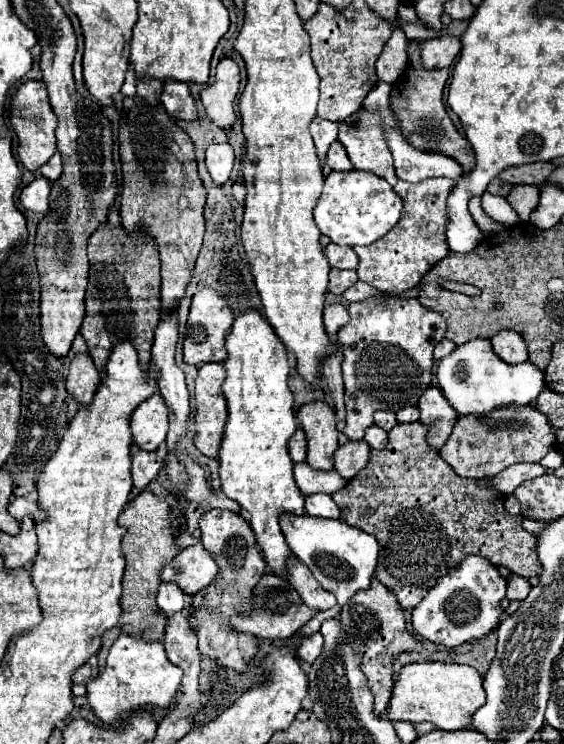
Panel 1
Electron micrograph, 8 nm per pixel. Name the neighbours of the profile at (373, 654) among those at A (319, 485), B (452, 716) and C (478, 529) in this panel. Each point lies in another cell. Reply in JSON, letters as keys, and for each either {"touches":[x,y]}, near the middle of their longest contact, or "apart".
{"A":"apart","B":{"touches":[389,699]},"C":{"touches":[390,591]}}

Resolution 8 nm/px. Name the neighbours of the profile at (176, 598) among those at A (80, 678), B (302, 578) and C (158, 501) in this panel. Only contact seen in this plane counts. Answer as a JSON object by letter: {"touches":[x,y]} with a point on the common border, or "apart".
{"A":"apart","B":"apart","C":{"touches":[156,602]}}

